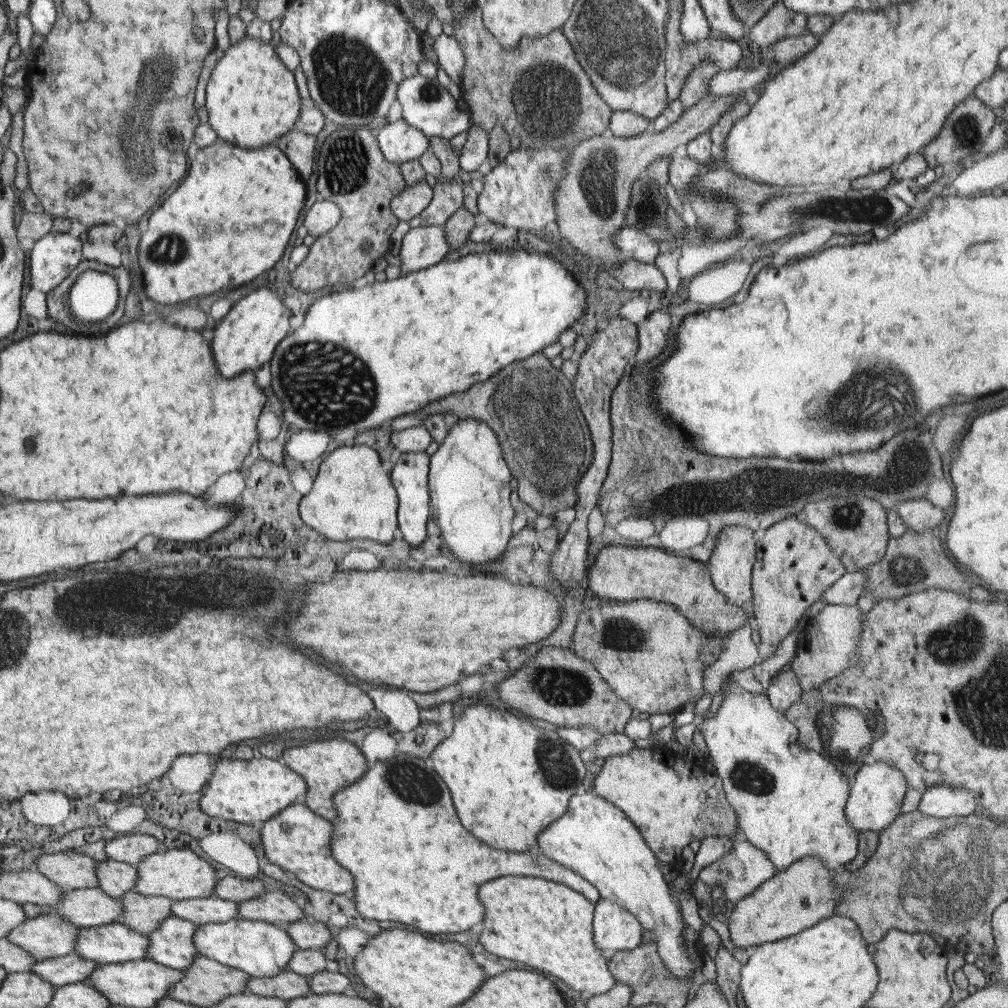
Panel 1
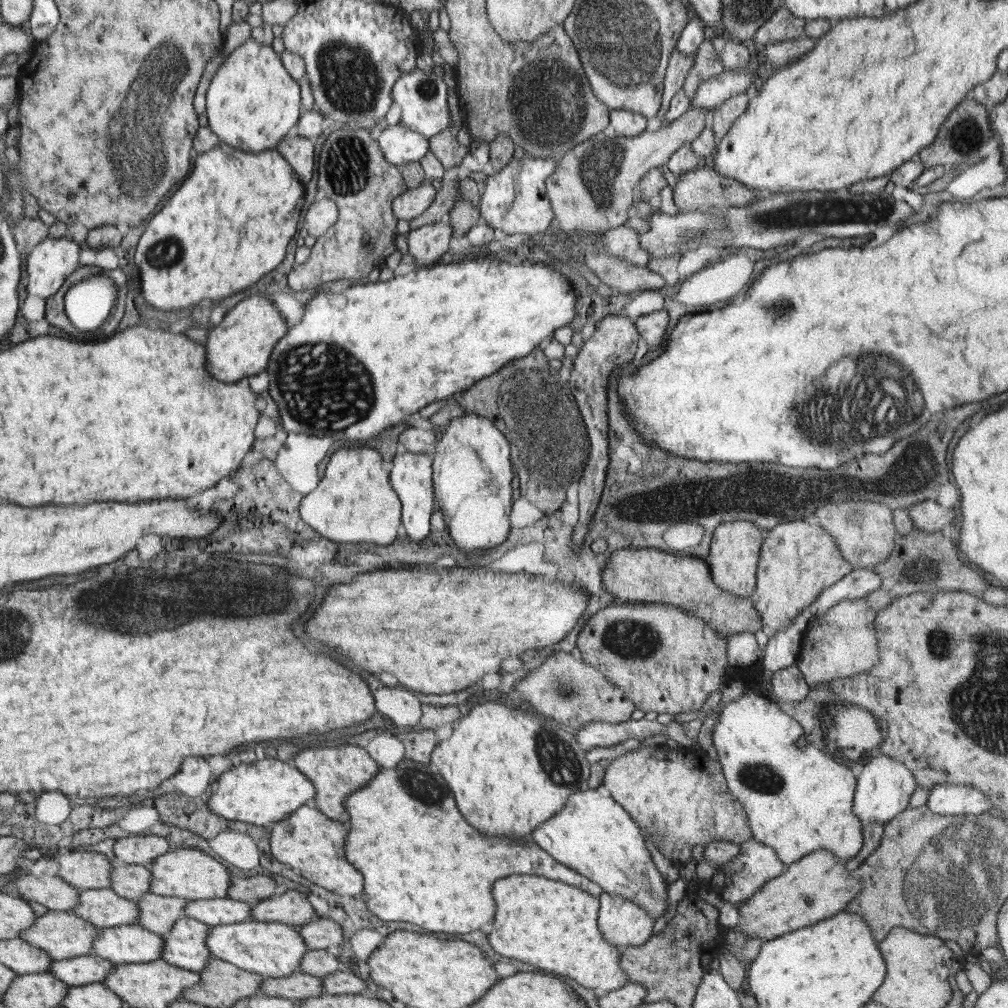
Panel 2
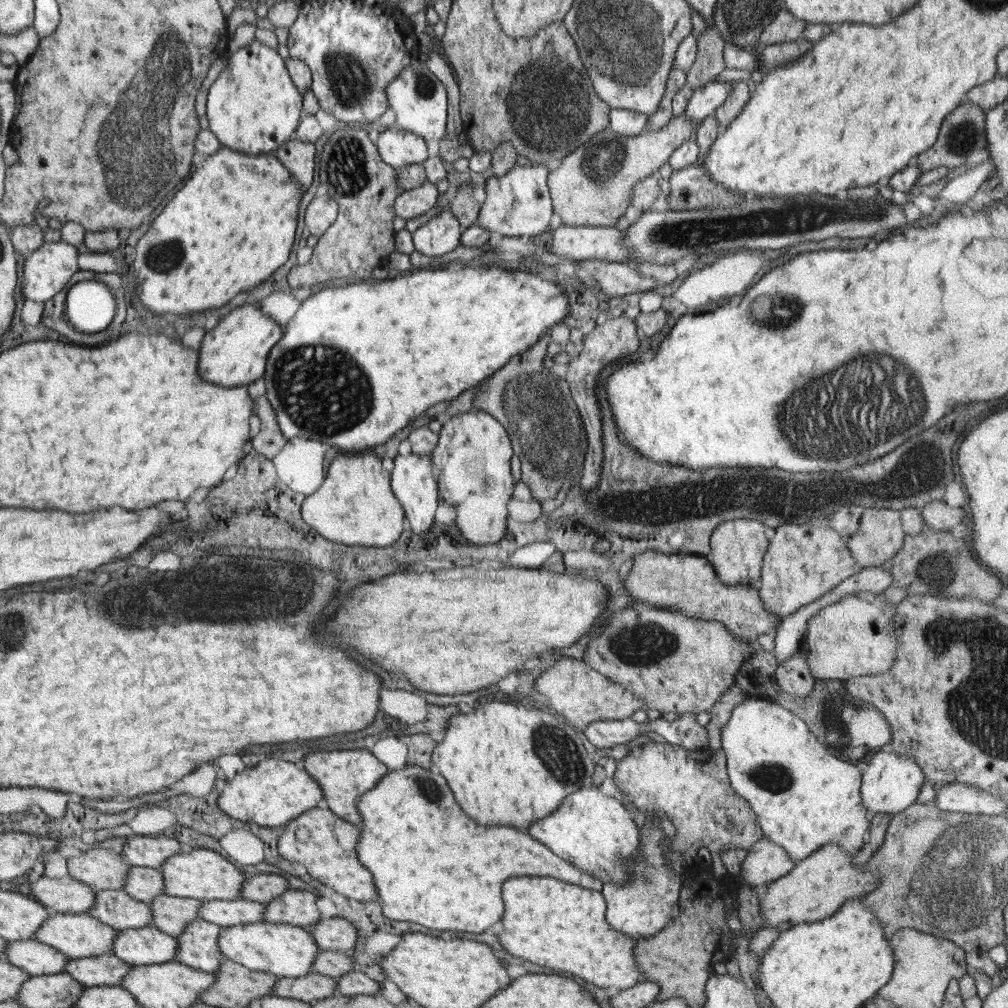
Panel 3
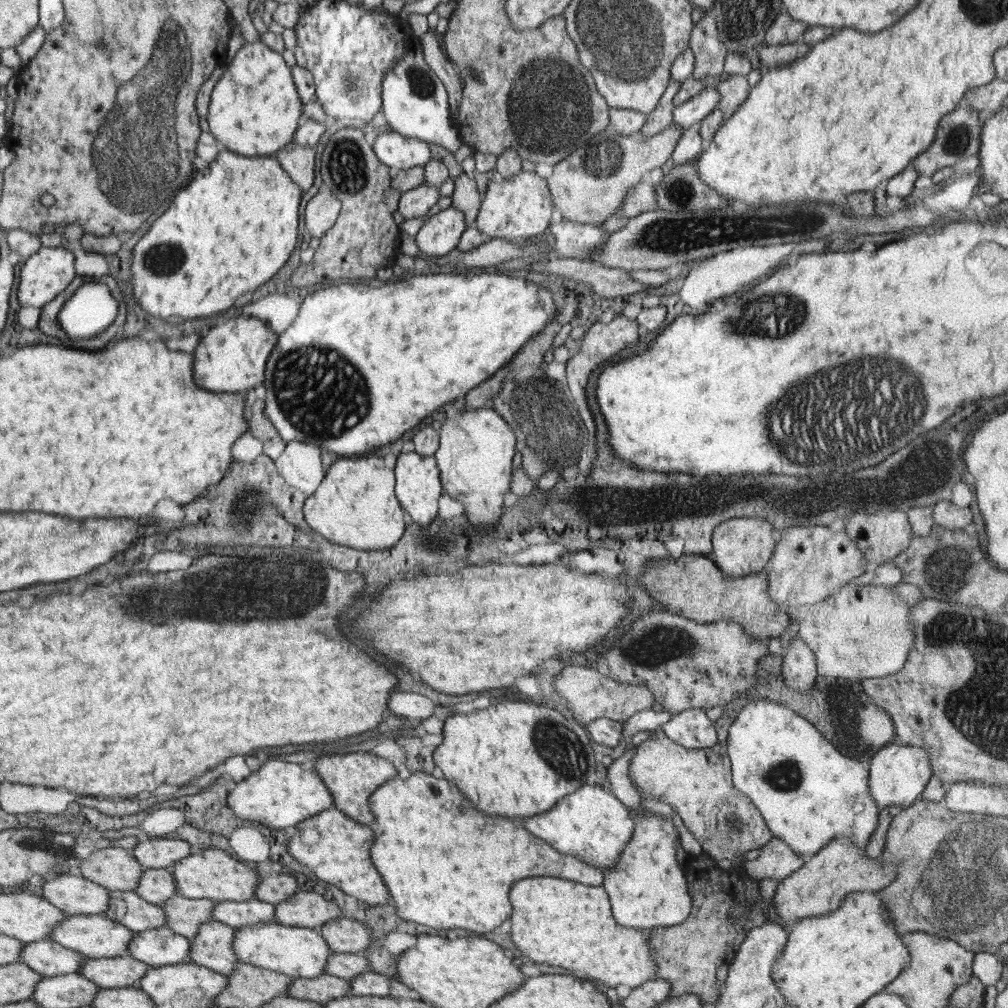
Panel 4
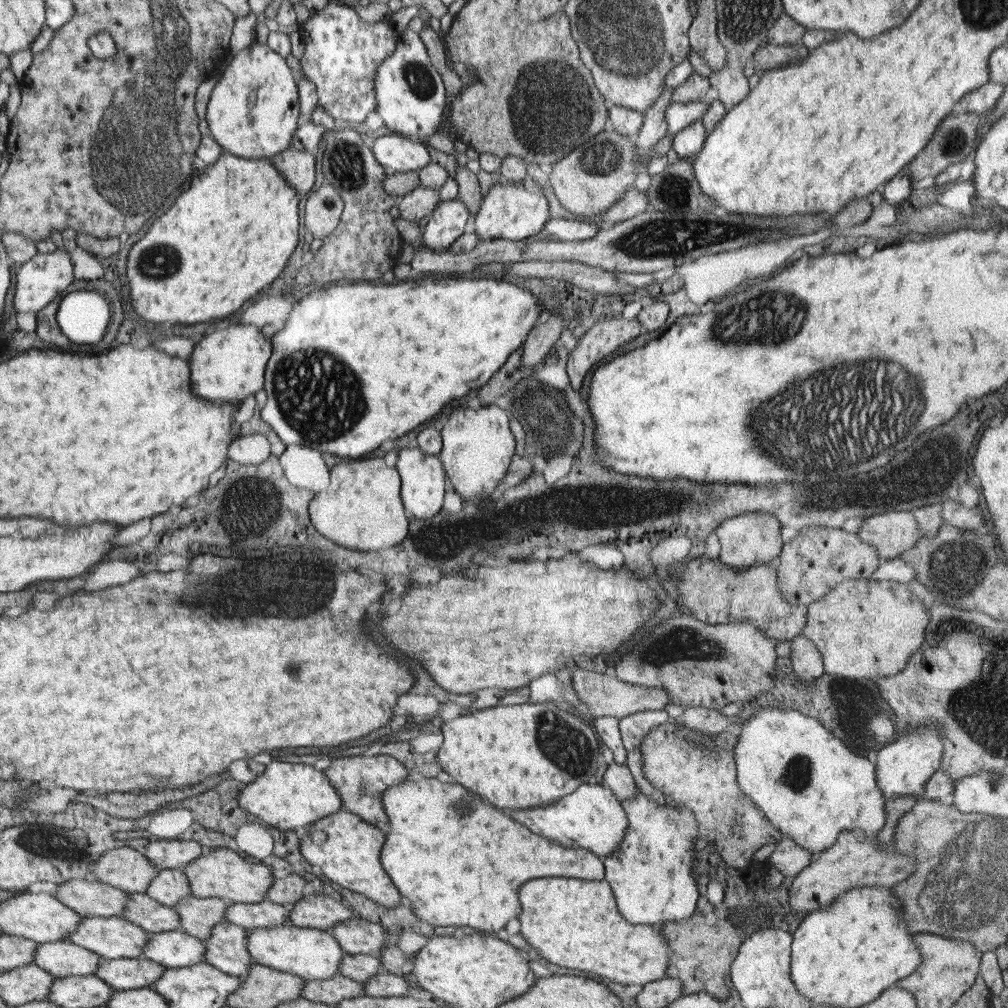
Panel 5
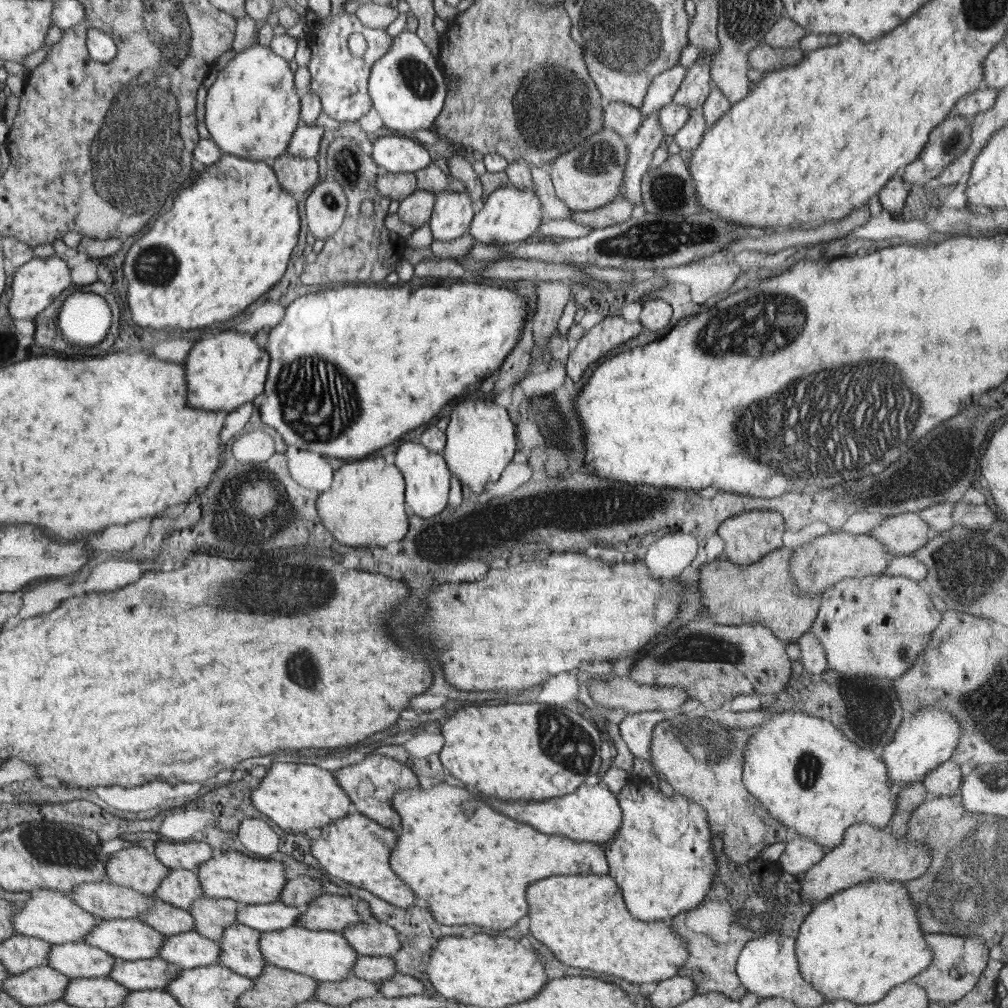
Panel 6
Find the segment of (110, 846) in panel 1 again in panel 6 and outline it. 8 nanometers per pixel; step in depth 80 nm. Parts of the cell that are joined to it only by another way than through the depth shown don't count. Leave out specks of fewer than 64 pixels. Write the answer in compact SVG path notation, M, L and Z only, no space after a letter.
M170 841L160 843L155 848L156 856L169 869L194 871L203 862L212 858L212 846L201 841Z

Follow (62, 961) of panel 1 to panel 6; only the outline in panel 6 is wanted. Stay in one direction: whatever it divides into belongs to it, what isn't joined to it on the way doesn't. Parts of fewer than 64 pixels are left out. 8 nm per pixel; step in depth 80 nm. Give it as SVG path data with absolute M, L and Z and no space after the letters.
M158 957L138 961L116 960L116 965L112 968L112 973L108 975L108 978L122 984L131 992L165 991L166 987L180 975L180 970L182 969Z

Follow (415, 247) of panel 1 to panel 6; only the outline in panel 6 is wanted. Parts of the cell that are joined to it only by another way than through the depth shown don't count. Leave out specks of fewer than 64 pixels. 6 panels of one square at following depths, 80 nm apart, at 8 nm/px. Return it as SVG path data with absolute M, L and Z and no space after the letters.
M446 188L436 193L429 220L435 241L450 242L462 236L470 228L475 210L471 196Z

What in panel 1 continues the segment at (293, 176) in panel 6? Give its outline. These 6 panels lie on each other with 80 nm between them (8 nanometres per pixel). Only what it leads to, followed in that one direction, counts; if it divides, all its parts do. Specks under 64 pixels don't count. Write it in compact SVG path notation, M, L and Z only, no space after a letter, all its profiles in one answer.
M291 130L276 140L281 151L294 160L294 168L302 172L302 180L308 180L314 170L314 152L316 152L316 136Z

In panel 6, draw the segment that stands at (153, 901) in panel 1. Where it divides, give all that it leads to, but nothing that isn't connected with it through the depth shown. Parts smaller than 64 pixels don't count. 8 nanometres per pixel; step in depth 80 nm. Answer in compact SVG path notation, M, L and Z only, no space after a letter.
M203 896L188 908L195 920L195 930L210 940L218 941L225 928L237 924L237 914L244 904L232 899L217 899Z

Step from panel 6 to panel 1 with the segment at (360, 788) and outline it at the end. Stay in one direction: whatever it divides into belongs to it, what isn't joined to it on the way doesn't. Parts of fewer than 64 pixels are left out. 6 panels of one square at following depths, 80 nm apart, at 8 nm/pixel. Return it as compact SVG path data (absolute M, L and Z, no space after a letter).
M337 737L288 748L282 752L281 760L294 772L302 775L308 783L308 790L302 803L331 822L338 818L334 802L335 794L360 780L369 769L369 760L360 752L360 749L354 743Z

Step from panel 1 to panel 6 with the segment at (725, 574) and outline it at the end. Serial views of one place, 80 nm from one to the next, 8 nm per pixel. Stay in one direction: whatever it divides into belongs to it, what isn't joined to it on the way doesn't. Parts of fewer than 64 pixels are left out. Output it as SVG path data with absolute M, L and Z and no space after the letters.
M755 510L724 520L717 534L724 540L723 558L737 565L749 565L783 546L785 523L779 512Z

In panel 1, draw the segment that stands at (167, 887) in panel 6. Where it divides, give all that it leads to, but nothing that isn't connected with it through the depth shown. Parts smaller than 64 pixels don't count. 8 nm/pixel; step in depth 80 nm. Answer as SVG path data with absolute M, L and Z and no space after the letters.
M109 858L97 864L97 876L101 882L98 887L111 897L120 899L137 886L139 868L136 865Z

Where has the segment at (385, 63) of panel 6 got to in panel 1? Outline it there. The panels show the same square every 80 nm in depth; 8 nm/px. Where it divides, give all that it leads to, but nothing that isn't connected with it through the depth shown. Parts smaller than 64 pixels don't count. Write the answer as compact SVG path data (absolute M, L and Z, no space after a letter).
M416 73L410 78L405 78L397 86L395 96L403 108L402 119L410 126L422 131L428 138L450 139L470 129L472 124L470 111L464 112L438 79L426 78Z

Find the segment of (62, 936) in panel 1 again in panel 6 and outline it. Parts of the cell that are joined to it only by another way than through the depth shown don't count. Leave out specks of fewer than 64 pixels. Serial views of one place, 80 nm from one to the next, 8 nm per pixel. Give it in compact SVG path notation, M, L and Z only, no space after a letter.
M101 919L97 926L85 936L85 943L94 948L104 949L104 952L114 956L117 960L138 961L157 957L162 945L165 944L166 935L158 932L140 919Z

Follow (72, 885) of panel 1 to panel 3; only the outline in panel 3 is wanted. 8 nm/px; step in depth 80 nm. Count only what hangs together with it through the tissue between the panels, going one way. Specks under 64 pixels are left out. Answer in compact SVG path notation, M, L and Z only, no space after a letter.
M87 847L83 855L67 858L69 875L94 890L118 890L127 882L131 868L122 853Z

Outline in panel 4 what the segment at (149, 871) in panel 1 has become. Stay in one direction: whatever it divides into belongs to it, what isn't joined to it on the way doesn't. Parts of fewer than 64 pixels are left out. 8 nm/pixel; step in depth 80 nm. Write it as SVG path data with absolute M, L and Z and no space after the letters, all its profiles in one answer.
M216 848L193 851L190 856L182 858L171 867L177 881L179 896L190 899L210 899L217 902L244 902L255 898L256 886L260 882L256 865L233 858L230 853Z

